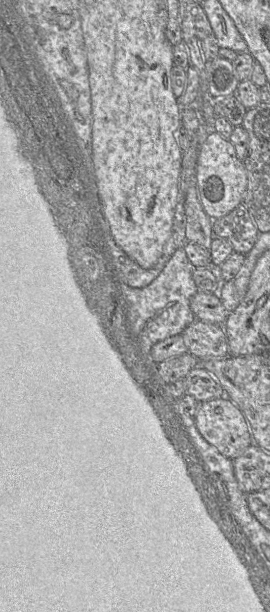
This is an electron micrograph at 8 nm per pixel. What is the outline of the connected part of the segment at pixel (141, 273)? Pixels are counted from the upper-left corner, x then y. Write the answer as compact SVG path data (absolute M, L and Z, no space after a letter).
M110 229L106 231L106 239L118 281L135 288L143 288L151 284L171 255L179 248L175 244L175 239L170 236L164 245L162 256L157 264L152 268L144 269L121 249L114 240Z

